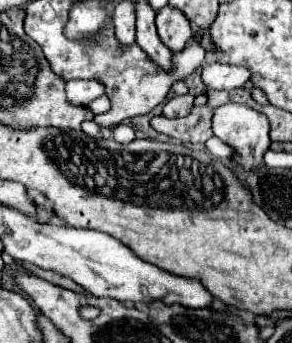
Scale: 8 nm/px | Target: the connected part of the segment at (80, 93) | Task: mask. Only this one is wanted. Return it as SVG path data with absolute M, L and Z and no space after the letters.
M74 79L74 81L66 83L66 97L72 105L84 105L86 107L90 101L98 99L104 93L106 93L104 85L100 81L94 81L94 79L92 81Z

